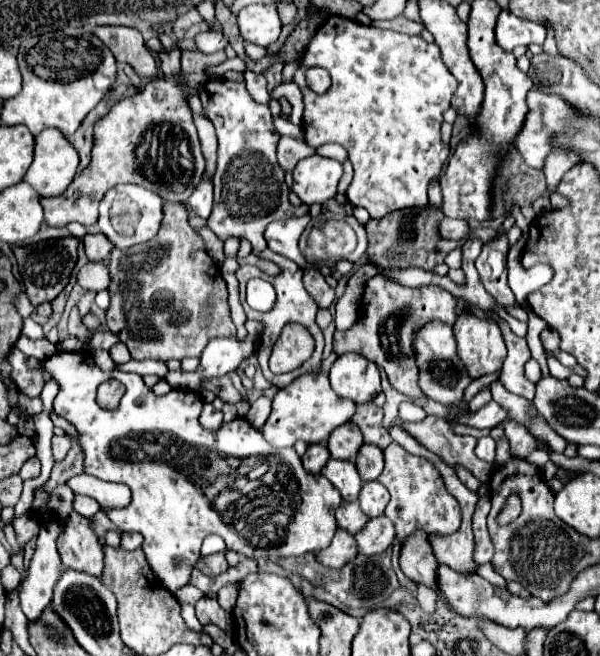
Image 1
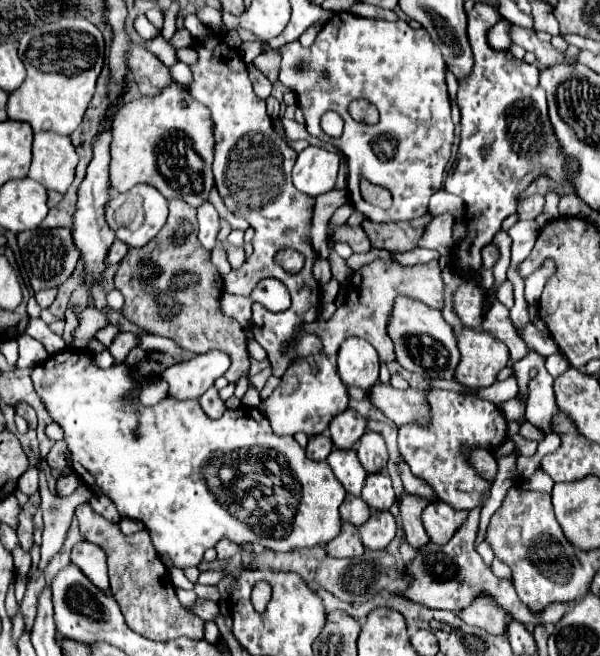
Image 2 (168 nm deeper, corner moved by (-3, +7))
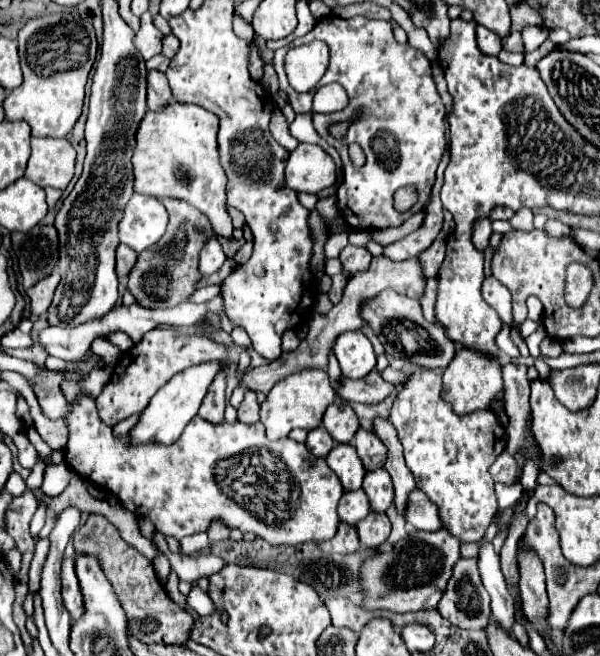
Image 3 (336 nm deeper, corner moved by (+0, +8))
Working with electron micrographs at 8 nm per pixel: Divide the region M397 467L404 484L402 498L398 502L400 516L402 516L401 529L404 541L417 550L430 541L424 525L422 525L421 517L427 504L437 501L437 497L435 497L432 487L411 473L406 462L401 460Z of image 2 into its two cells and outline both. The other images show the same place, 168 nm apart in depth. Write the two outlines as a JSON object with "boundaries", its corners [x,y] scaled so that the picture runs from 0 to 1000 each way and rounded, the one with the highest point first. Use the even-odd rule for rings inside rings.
{"boundaries":[[[[668,701],[662,707],[662,712],[677,752],[692,753],[695,758],[708,759],[715,767],[728,764],[728,758],[725,758],[720,742],[710,739],[710,735],[705,735],[705,732],[697,729],[692,723],[687,723],[682,710],[677,709],[677,704]]],[[[675,748],[670,750],[668,756],[663,771],[667,773],[667,787],[670,787],[668,806],[673,825],[695,838],[717,825],[702,793],[707,774],[710,774],[715,764]]]]}

